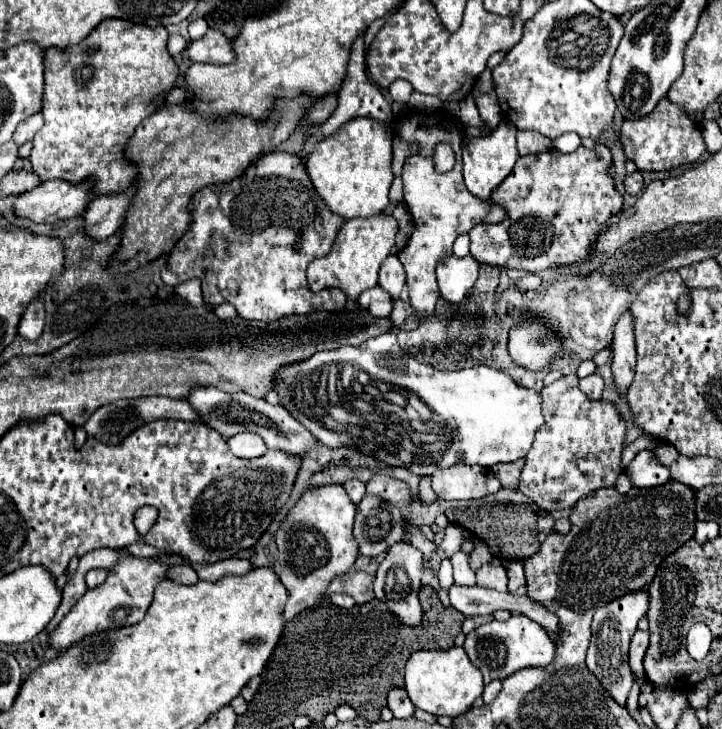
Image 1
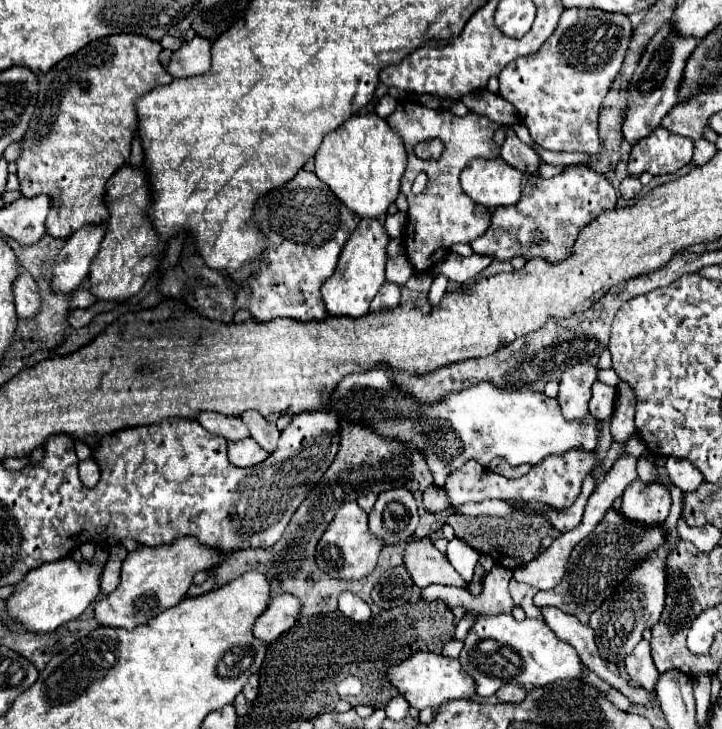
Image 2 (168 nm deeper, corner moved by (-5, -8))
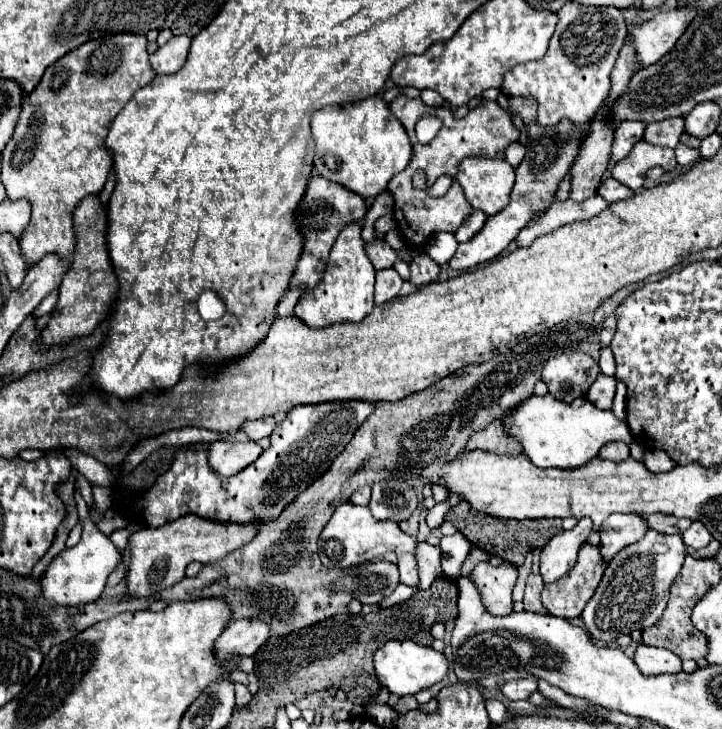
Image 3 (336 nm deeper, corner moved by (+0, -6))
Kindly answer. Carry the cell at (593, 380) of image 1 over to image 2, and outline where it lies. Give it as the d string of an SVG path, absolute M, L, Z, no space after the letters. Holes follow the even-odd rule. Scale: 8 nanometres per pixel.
M601 381L593 383L593 397L589 401L589 411L597 415L597 419L609 419L615 407L615 395L617 395L615 387L605 385Z

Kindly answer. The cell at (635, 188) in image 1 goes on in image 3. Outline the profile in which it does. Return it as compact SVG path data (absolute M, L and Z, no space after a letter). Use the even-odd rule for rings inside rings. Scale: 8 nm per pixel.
M606 179L606 181L600 185L598 193L600 193L608 203L624 201L624 199L630 199L630 197L634 195L634 191L632 191L632 189L624 187L624 185L622 185L622 183L618 183L616 179Z

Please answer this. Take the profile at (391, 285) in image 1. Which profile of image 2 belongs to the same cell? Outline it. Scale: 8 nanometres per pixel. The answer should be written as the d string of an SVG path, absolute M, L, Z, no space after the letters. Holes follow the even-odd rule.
M397 255L397 257L387 257L387 281L397 283L399 287L403 287L407 283L407 279L415 273L413 265L409 263L409 259L405 255Z

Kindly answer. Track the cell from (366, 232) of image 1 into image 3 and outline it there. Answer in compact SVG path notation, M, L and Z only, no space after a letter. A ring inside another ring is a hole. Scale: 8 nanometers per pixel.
M350 223L346 225L328 259L328 269L320 285L312 291L310 297L302 297L300 305L294 307L294 315L300 317L308 327L328 327L340 321L362 321L374 309L374 275L376 269L372 267L362 239L362 225Z

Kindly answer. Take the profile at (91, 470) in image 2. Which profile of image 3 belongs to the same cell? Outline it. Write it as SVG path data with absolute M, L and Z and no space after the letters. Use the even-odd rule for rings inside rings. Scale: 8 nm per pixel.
M74 489L74 501L76 501L76 509L78 515L82 517L82 539L76 547L72 549L64 549L62 553L58 553L48 567L44 569L42 577L40 577L40 593L42 597L52 605L52 607L78 607L90 601L96 601L106 585L108 575L114 571L114 567L120 561L120 553L118 549L112 545L110 537L102 535L96 525L90 519L88 507L80 495L78 489Z

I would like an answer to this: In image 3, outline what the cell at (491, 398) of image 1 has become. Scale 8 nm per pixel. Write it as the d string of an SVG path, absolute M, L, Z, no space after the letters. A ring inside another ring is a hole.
M550 393L542 397L530 395L528 399L520 401L516 407L506 411L502 425L508 437L522 445L526 457L542 469L574 469L594 459L600 447L610 441L634 441L624 421L618 421L612 411L596 409L586 397L578 397L572 403L564 403L554 399Z

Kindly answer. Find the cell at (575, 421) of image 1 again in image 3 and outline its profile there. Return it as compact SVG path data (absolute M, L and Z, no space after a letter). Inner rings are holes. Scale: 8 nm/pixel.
M572 353L548 359L542 371L542 379L548 385L550 395L570 403L572 399L586 395L598 373L598 363L590 355Z

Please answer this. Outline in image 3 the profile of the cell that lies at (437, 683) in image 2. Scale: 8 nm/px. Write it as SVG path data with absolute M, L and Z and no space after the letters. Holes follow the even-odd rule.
M388 641L384 647L380 647L374 653L374 669L382 687L386 687L396 697L406 697L406 695L416 695L418 691L430 689L432 685L440 683L448 675L450 665L448 659L442 653L434 651L432 647L422 647L412 641L402 641L402 643Z

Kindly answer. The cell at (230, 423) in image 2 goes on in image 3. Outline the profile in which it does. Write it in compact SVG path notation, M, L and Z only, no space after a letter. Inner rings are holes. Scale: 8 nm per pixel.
M260 419L260 421L244 421L244 425L240 425L240 431L246 433L252 441L260 441L262 437L270 437L274 429L274 419Z

